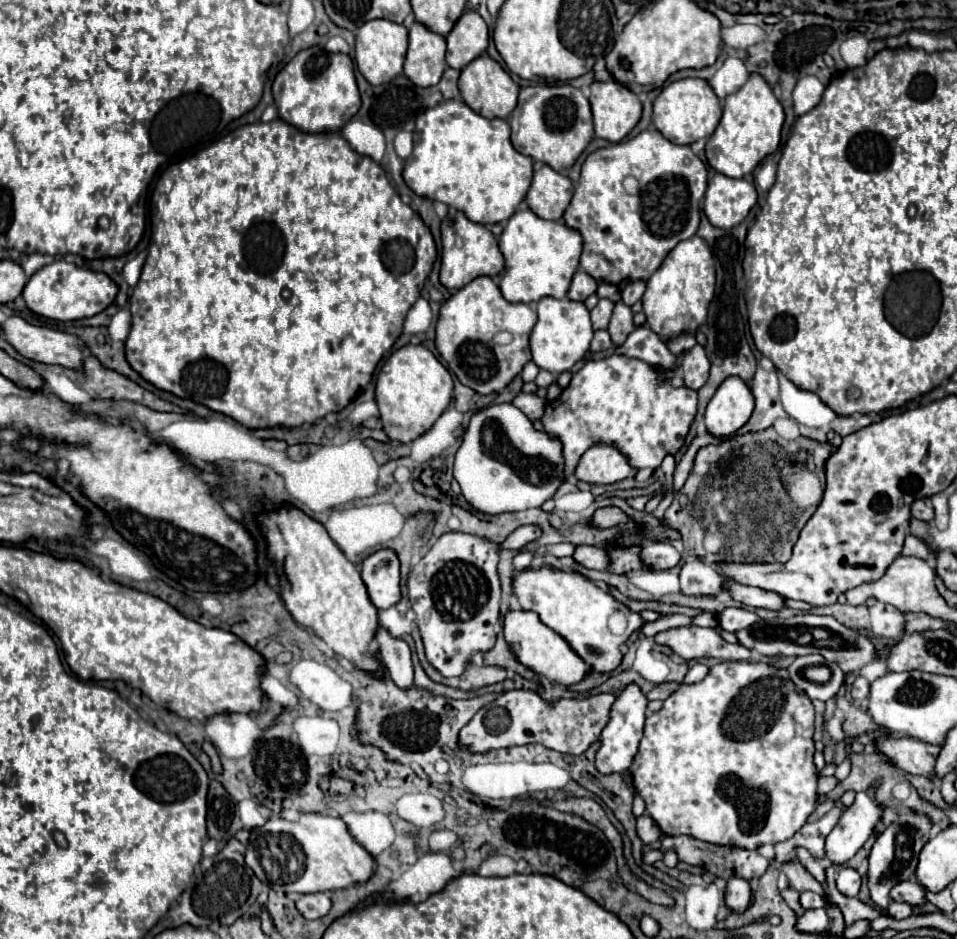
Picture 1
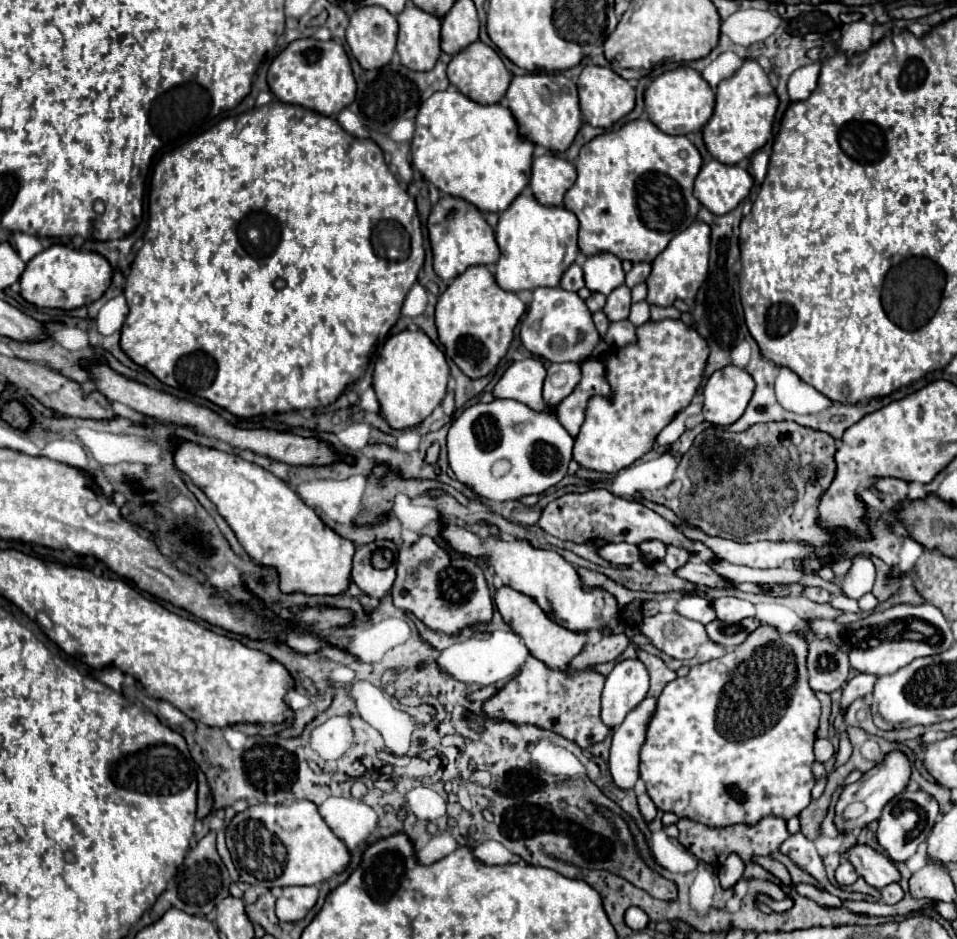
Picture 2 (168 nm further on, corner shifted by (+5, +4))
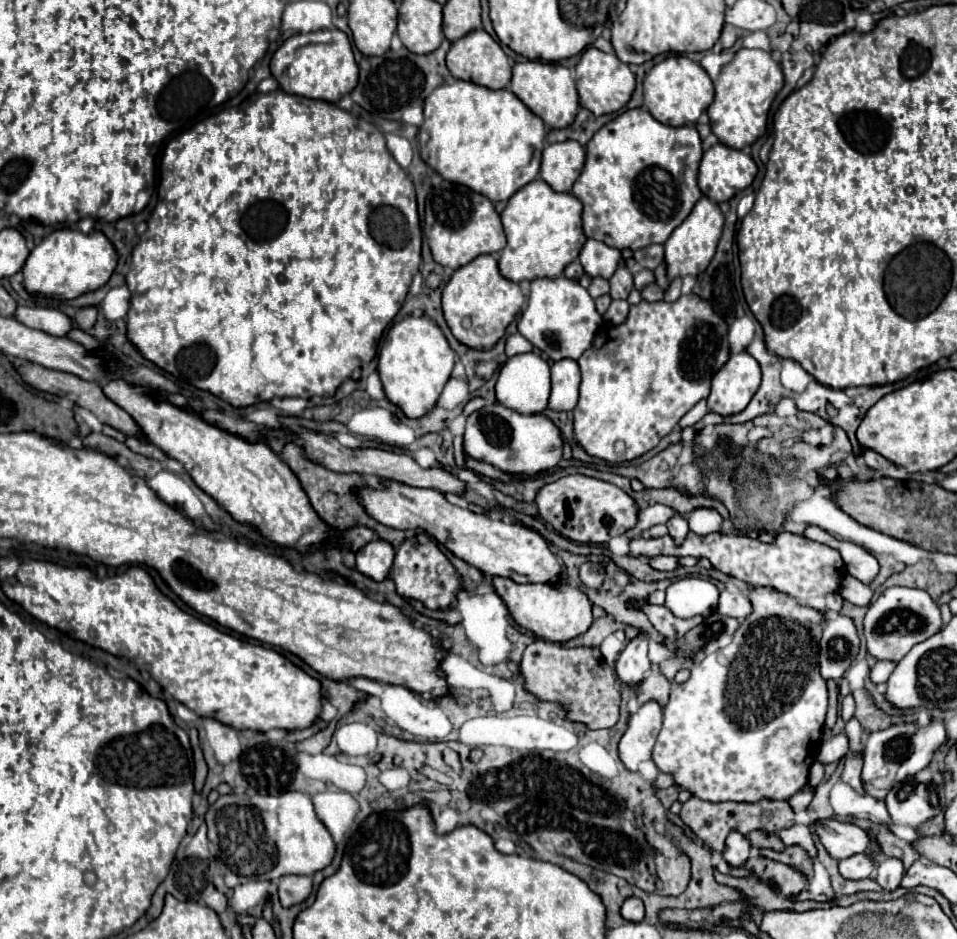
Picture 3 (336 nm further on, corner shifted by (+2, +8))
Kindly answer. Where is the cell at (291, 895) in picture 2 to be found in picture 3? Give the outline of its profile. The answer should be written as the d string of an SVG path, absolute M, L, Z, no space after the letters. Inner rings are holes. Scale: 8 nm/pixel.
M286 875L278 879L278 897L282 907L302 903L312 891L312 877L308 875Z

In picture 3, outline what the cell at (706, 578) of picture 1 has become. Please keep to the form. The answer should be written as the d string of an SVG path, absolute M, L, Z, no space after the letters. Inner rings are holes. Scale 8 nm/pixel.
M680 513L672 515L672 517L666 521L666 527L668 527L668 533L670 533L678 543L684 541L684 537L686 537L686 533L688 533L688 521L686 521L684 515L680 515Z

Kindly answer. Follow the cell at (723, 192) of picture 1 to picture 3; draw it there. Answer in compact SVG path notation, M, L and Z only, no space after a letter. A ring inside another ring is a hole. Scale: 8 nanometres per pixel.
M716 143L704 151L698 187L708 199L722 203L750 187L756 171L756 163L750 155L724 143Z

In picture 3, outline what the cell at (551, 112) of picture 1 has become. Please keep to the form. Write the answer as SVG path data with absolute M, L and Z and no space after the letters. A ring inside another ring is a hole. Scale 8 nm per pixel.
M524 61L512 67L512 81L508 87L532 113L544 119L548 127L568 127L576 117L580 107L576 83L568 71L568 67L560 63L544 63L544 61Z

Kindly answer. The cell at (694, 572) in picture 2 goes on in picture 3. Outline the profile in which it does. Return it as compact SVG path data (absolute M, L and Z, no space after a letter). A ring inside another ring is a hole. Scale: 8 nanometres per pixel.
M652 557L652 559L648 559L648 565L652 567L652 569L658 569L658 571L672 571L672 569L676 569L678 567L678 563L676 563L678 559L676 557Z

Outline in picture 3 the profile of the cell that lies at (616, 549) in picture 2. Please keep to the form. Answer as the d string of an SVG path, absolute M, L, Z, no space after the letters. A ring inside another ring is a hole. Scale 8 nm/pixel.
M780 531L774 537L774 543L760 543L748 535L740 533L708 533L708 535L696 535L688 533L686 541L678 545L670 535L658 537L658 539L642 539L636 537L630 541L630 553L634 557L656 557L656 555L672 555L672 557L708 557L710 563L720 569L726 575L732 575L736 579L742 579L750 585L768 585L776 587L778 591L786 591L798 601L808 601L820 595L834 593L840 585L840 579L844 577L844 561L840 553L824 543L816 543L812 539L806 539L796 533Z

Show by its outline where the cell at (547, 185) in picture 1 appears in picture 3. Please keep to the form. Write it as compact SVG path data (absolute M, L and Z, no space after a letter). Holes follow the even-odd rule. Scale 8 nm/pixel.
M562 141L544 147L540 177L554 191L572 191L574 181L586 161L586 151L578 141Z

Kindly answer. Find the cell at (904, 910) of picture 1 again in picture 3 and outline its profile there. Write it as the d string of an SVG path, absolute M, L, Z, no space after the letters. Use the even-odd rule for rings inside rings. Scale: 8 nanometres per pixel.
M896 857L880 859L880 863L876 867L876 883L882 889L894 891L896 887L900 887L902 877L904 877L904 865L900 859L896 859Z

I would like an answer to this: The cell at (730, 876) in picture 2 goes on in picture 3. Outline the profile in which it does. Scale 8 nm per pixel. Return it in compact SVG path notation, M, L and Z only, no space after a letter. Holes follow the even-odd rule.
M734 831L726 837L726 847L724 847L724 859L732 865L732 867L740 867L744 865L744 861L750 855L750 841L746 835Z

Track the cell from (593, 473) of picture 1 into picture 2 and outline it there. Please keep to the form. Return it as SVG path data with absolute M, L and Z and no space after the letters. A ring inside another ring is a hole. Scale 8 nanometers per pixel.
M649 321L637 327L635 345L611 349L605 357L613 399L591 397L573 459L591 471L617 473L651 451L657 433L695 397L707 355L707 343L683 321Z

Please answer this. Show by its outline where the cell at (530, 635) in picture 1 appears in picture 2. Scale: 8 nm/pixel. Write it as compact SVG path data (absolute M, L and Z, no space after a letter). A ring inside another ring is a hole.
M501 587L495 595L495 605L499 607L505 623L523 639L523 643L527 645L529 653L543 661L547 667L551 669L567 669L569 663L583 651L585 647L585 641L587 641L587 635L579 635L579 633L571 633L567 631L565 627L557 625L555 621L551 621L543 611L541 607L527 595L511 589L511 587Z

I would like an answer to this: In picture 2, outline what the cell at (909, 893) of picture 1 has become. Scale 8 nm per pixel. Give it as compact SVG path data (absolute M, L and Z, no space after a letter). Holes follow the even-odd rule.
M855 845L851 851L847 851L845 859L851 861L857 873L875 889L883 889L901 881L897 867L883 853L877 853L867 845Z

